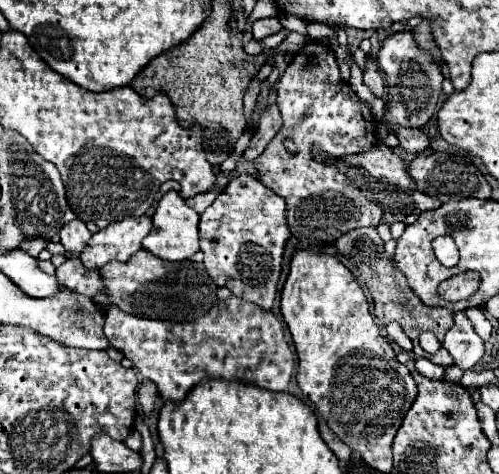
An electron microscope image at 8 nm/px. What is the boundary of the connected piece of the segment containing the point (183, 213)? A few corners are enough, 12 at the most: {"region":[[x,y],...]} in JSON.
{"region":[[169,190],[143,248],[181,262],[199,250],[199,214]]}

